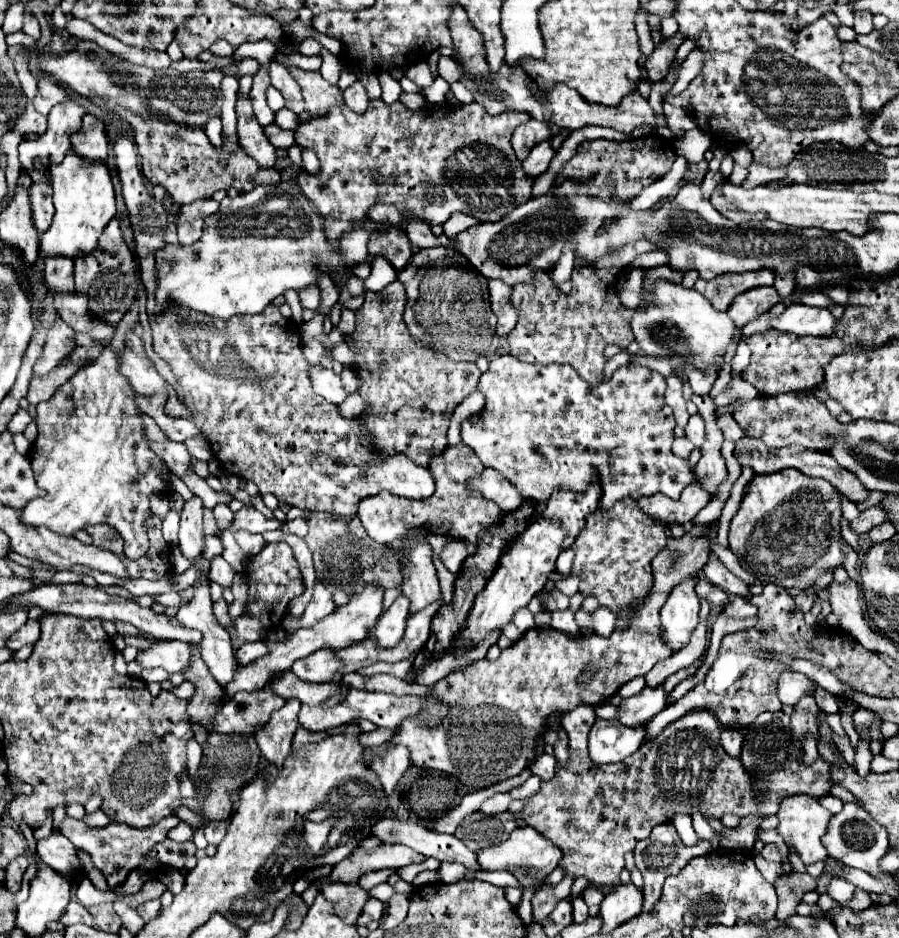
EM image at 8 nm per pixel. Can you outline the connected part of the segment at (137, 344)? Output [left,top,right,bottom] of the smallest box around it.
[121,334,167,398]

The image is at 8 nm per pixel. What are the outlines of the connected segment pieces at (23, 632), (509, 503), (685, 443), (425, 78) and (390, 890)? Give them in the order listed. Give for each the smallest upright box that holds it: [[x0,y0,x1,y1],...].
[[7,620,39,650],[469,468,525,512],[673,436,695,458],[405,61,434,89],[369,884,395,902]]

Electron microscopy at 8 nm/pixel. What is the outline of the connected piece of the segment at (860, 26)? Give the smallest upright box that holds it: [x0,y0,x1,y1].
[853,10,873,34]

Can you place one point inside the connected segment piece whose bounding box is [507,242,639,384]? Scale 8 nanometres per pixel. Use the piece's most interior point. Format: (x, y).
(574, 330)

